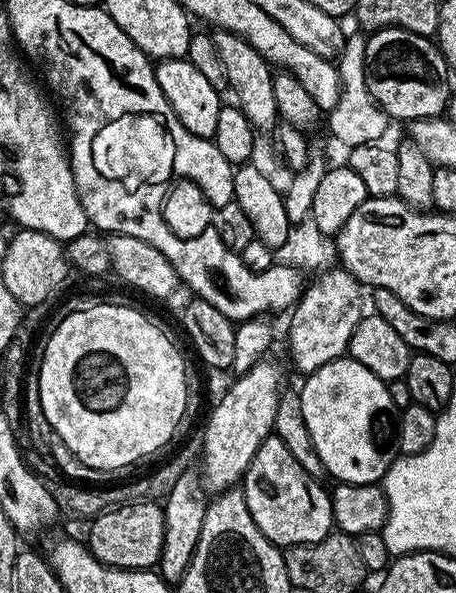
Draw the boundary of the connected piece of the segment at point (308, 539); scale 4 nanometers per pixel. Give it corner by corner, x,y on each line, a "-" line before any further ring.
272,433
260,449
256,449
240,489
246,498
248,513
252,513
252,521
256,521
260,533
264,533
270,543
285,549
301,543
315,543
331,534
334,514
330,496
327,488
322,488
318,482
298,464
292,453
288,453
288,445

